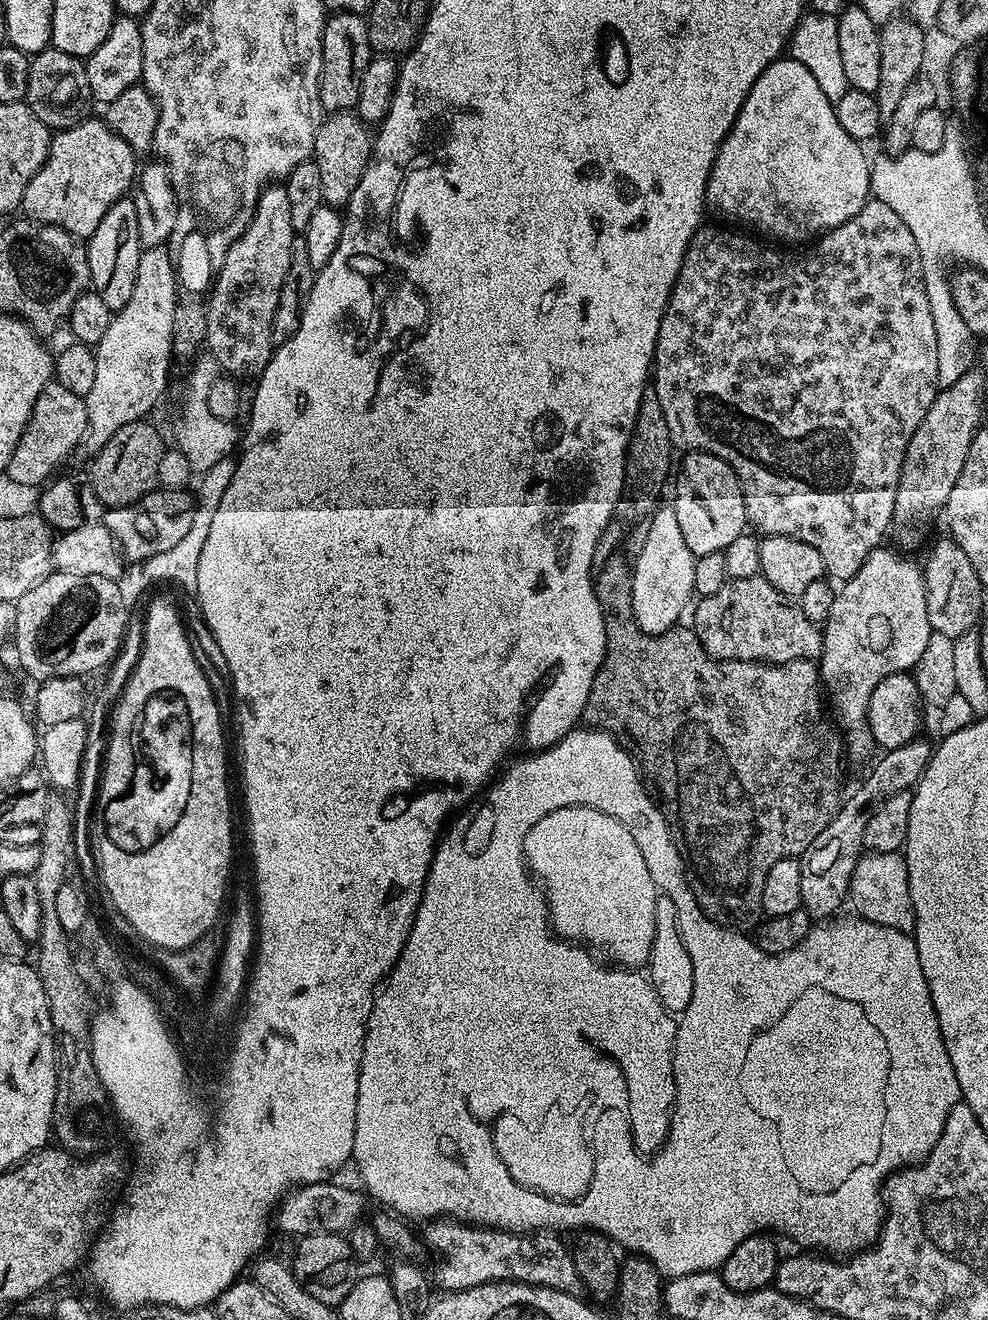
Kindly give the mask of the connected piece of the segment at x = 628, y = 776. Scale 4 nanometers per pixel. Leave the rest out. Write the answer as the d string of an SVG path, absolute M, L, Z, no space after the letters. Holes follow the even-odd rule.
M599 730L576 731L569 731L567 734L559 737L555 744L545 747L543 750L533 751L536 752L533 756L524 756L521 760L516 761L513 759L507 765L509 768L506 769L507 767L505 767L499 773L499 776L501 774L500 780L498 776L498 778L493 779L487 785L486 791L479 797L478 803L475 805L477 808L473 812L461 811L459 813L461 816L458 817L459 815L457 815L447 825L442 839L436 845L435 854L428 861L428 877L420 893L420 905L412 918L412 929L404 941L402 954L398 957L396 964L383 981L376 1000L372 1003L372 1013L368 1019L368 1028L364 1031L364 1049L360 1059L360 1073L358 1074L354 1150L352 1151L351 1158L351 1163L353 1165L356 1164L357 1170L360 1171L360 1180L364 1183L365 1188L363 1188L363 1191L369 1197L372 1195L380 1203L380 1206L387 1209L389 1213L395 1214L400 1218L407 1218L409 1221L431 1222L437 1218L451 1218L460 1221L461 1224L479 1224L481 1228L501 1228L507 1232L518 1232L518 1202L522 1202L526 1196L508 1194L510 1190L500 1188L500 1186L496 1188L496 1184L494 1184L494 1176L496 1176L500 1155L500 1147L497 1147L497 1144L512 1144L512 1156L508 1156L508 1160L503 1160L502 1166L504 1166L504 1172L520 1172L520 1164L528 1164L528 1168L524 1168L524 1172L528 1172L528 1193L530 1193L528 1195L528 1234L537 1230L560 1230L556 1228L576 1228L575 1230L600 1232L603 1236L607 1236L613 1245L619 1246L621 1249L623 1249L622 1247L629 1248L627 1250L629 1253L648 1259L660 1272L661 1277L664 1278L698 1274L699 1272L710 1272L719 1269L720 1265L726 1262L726 1258L730 1258L730 1254L734 1250L734 1246L738 1246L738 1242L746 1242L746 1238L772 1230L768 1228L777 1228L778 1231L785 1232L788 1236L793 1236L804 1247L801 1249L819 1250L821 1253L831 1254L836 1258L847 1258L857 1252L864 1251L865 1248L872 1247L880 1239L880 1230L886 1215L886 1200L882 1195L885 1180L892 1173L899 1172L901 1168L919 1165L921 1160L926 1159L932 1153L938 1138L942 1138L944 1127L946 1126L946 1118L950 1118L950 1110L956 1104L961 1103L962 1100L960 1087L958 1086L958 1074L954 1074L954 1066L950 1062L950 1054L946 1054L946 1042L942 1038L942 1030L938 1026L938 1014L934 1010L930 986L926 986L926 974L922 974L922 962L918 962L918 946L915 939L909 933L902 930L894 930L890 926L878 926L869 920L859 918L838 920L839 918L836 918L831 922L820 922L812 926L804 940L788 952L772 955L760 948L751 935L734 928L724 928L720 924L715 924L704 913L702 906L698 906L698 898L694 898L689 877L686 875L686 865L680 845L677 844L672 836L672 831L668 828L666 818L663 812L660 811L657 801L650 795L649 789L646 787L645 781L638 771L638 765L630 755L629 749L623 743L618 742L617 737L610 736L607 732ZM576 805L597 808L598 811L605 812L607 815L620 820L622 826L630 830L630 834L634 836L634 841L642 852L653 882L663 895L668 896L674 902L674 910L678 913L678 934L682 934L682 946L686 946L686 954L690 954L690 966L694 966L694 990L690 994L690 1006L686 1006L686 1010L682 1013L682 1019L676 1019L673 1024L660 1024L660 1028L664 1028L664 1032L668 1032L668 1036L664 1036L664 1032L660 1032L660 1044L668 1044L668 1048L672 1048L672 1036L676 1036L676 1032L672 1032L672 1028L676 1028L680 1022L680 1052L676 1052L676 1076L684 1076L684 1068L680 1068L680 1060L692 1060L692 1064L700 1064L700 1072L708 1072L708 1080L688 1080L688 1084L684 1084L684 1088L676 1088L676 1092L672 1092L672 1084L668 1084L668 1080L664 1080L664 1068L660 1068L660 1064L664 1064L664 1060L644 1060L644 1056L648 1056L648 1048L656 1048L656 1040L648 1040L648 1036L652 1036L652 1032L648 1032L648 1028L656 1028L656 1024L652 1024L652 1020L648 1020L648 1012L656 1012L656 1004L648 1004L648 998L652 998L652 993L655 991L651 983L643 977L641 979L636 977L636 974L634 974L631 975L634 976L630 980L631 987L617 987L614 985L614 974L612 972L614 970L609 965L606 965L607 967L597 965L598 962L605 961L606 957L602 951L604 944L592 944L592 940L580 940L580 936L568 936L568 932L560 932L560 924L556 924L556 916L552 916L552 900L539 887L536 889L532 885L534 880L530 875L528 865L525 864L523 852L526 834L529 833L530 828L539 819L546 817L551 811ZM588 1036L592 1036L592 1056L600 1054L600 1056L596 1056L596 1060L600 1060L600 1064L592 1064L592 1080L596 1080L596 1076L600 1076L600 1108L612 1108L612 1112L604 1112L604 1116L596 1116L596 1120L600 1120L600 1142L576 1140L576 1136L568 1136L568 1132L572 1132L572 1128L566 1128L566 1124L568 1124L568 1120L566 1120L568 1100L572 1100L572 1096L576 1096L576 1092L572 1092L572 1072L564 1072L564 1068L562 1068L564 1054L572 1056L572 1060L576 1060L576 1064L580 1064L580 1060L584 1060L584 1056L588 1056ZM768 1076L776 1076L776 1080L772 1080L772 1100L768 1100L768 1104L772 1104L772 1108L776 1108L776 1144L764 1144L764 1080L768 1080ZM464 1084L468 1084L468 1088L472 1088L472 1092L480 1092L480 1096L474 1097L474 1094L470 1094L466 1090L460 1090ZM660 1164L664 1164L664 1172L652 1172L652 1168L660 1168ZM676 1164L692 1164L692 1168L688 1168L688 1172L692 1172L692 1176L732 1176L732 1184L668 1184L668 1180L672 1180L672 1176L676 1176Z

